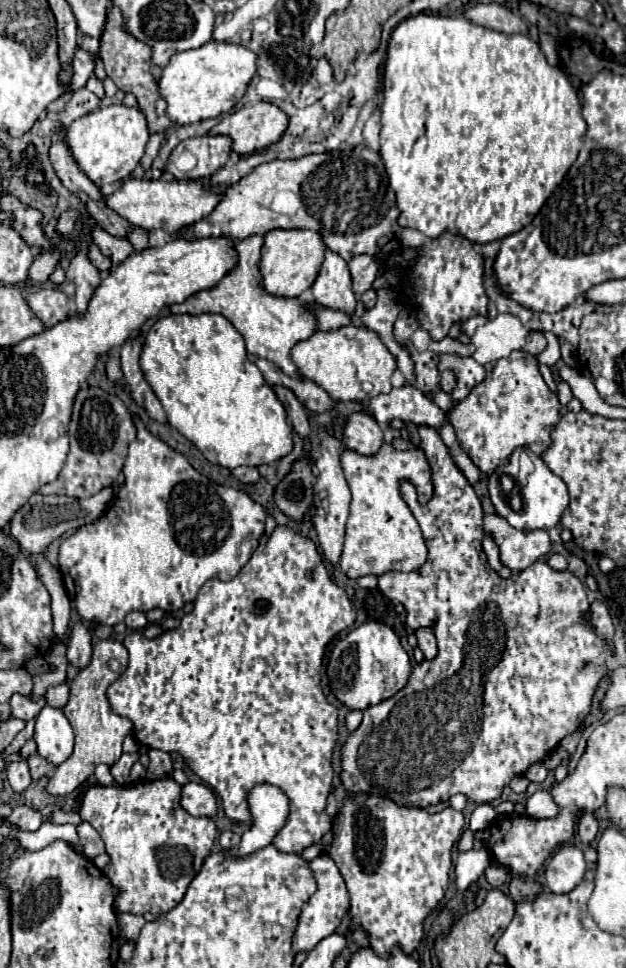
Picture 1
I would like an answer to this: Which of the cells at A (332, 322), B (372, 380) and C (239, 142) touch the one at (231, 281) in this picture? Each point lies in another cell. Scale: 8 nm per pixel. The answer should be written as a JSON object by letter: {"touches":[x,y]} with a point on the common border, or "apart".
{"A":{"touches":[314,313]},"B":{"touches":[292,348]},"C":"apart"}

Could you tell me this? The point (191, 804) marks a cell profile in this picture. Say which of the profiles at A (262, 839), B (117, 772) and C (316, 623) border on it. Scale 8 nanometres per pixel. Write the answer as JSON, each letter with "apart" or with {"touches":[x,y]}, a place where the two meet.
{"A":"apart","B":"apart","C":{"touches":[211,788]}}

